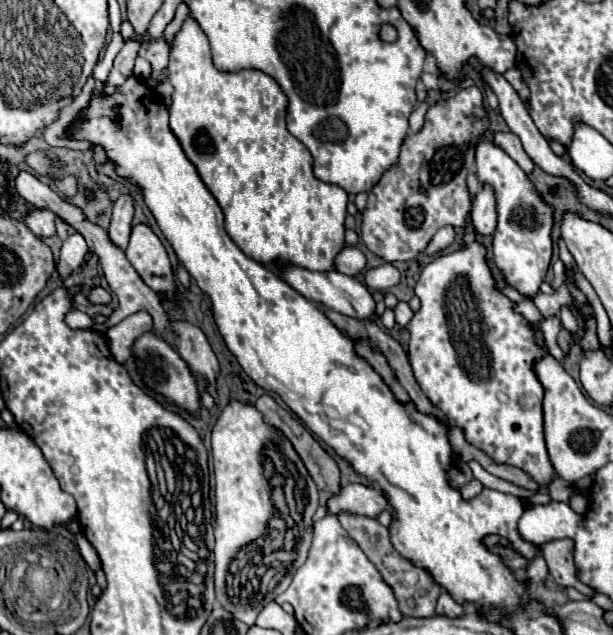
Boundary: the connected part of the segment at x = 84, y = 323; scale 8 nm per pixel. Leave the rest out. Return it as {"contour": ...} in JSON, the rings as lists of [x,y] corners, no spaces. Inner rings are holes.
{"contour":[[[70,310],[70,312],[66,314],[64,322],[66,322],[70,328],[74,328],[74,330],[90,330],[90,328],[94,326],[92,318],[88,318],[88,316],[86,316],[84,312],[80,312],[80,310]]]}

